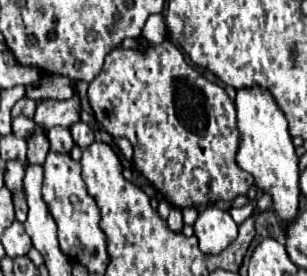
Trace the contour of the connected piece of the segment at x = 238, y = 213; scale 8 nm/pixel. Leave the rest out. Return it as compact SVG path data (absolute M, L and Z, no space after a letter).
M257 199L252 200L247 205L241 208L230 208L228 213L232 216L233 220L240 225L246 218L250 217L256 206Z

